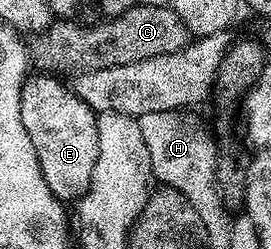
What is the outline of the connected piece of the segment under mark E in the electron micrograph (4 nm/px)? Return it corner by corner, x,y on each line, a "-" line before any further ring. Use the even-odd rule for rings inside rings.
47,72
32,73
21,88
21,124
25,124
25,132
29,132
29,140
33,140
33,152
37,152
41,176
45,176
49,192
60,202
70,204
91,189
93,168
97,164
97,115
77,97
68,83
66,86
63,82
66,81

